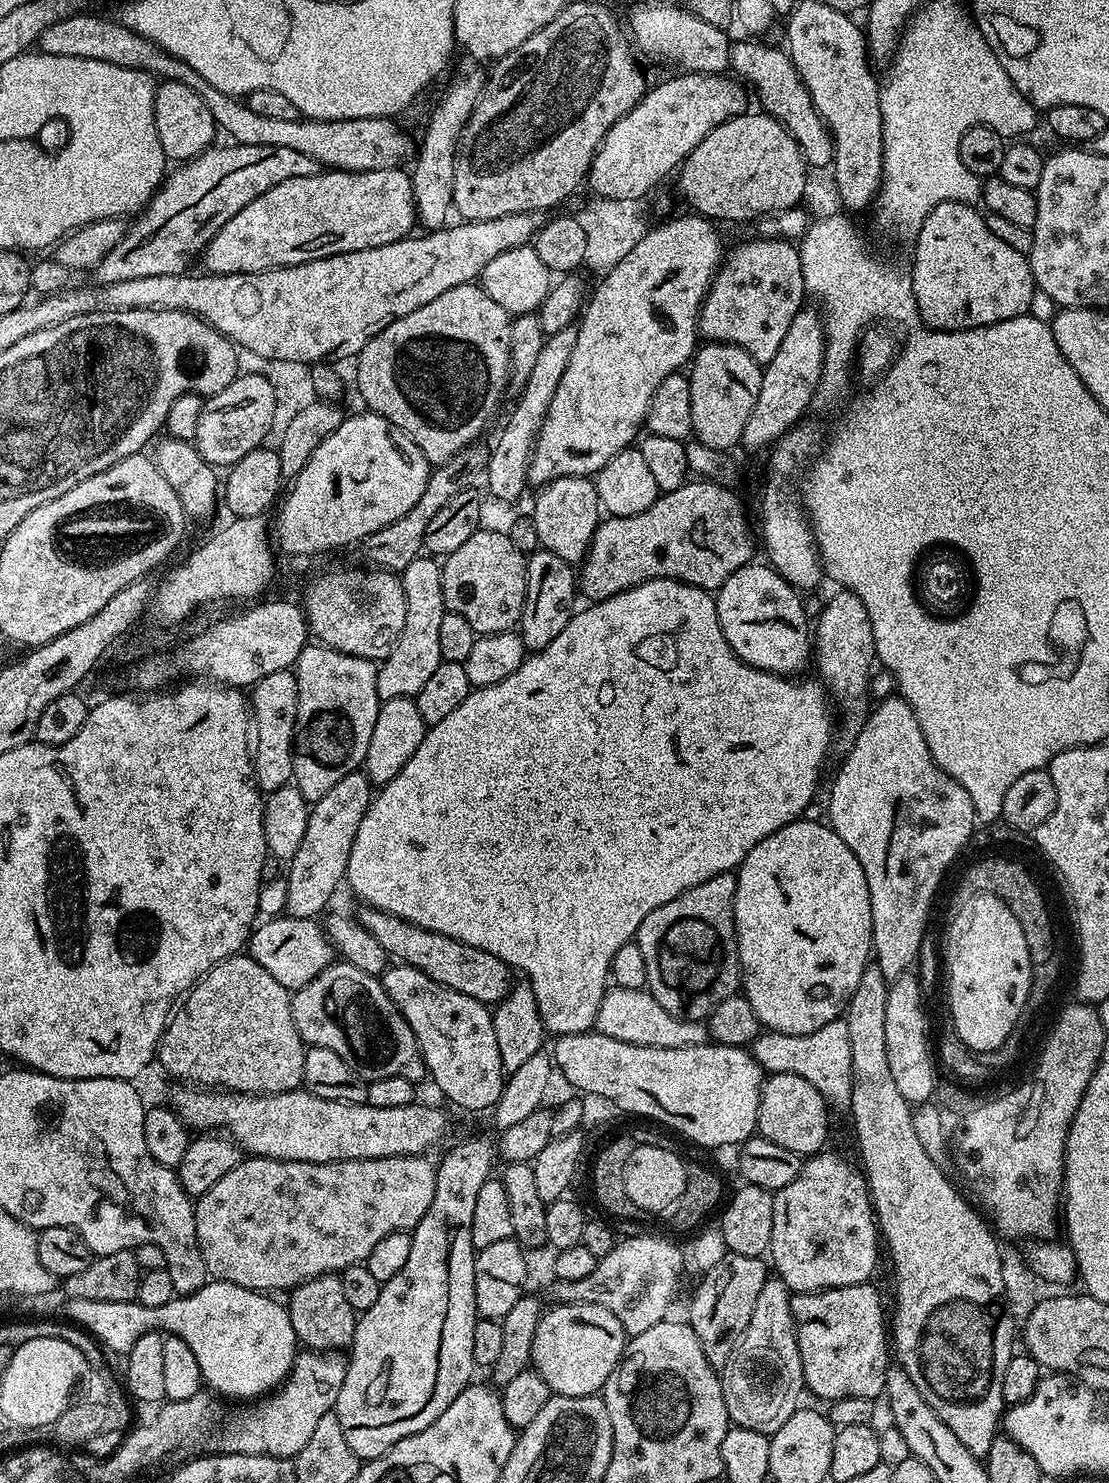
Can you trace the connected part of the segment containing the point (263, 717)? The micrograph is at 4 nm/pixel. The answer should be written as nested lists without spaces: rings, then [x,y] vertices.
[[[295,671],[262,678],[250,692],[250,716],[254,721],[254,775],[261,793],[285,787],[292,780],[292,739],[296,733],[298,682]]]

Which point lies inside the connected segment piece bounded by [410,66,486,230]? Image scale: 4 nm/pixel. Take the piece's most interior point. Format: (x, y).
(433, 175)

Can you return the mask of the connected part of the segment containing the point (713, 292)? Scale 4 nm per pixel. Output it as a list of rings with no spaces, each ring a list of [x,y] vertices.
[[[783,238],[755,239],[738,245],[729,256],[727,253],[723,257],[720,267],[716,269],[708,295],[700,305],[698,332],[708,342],[736,344],[763,366],[770,362],[770,358],[774,358],[774,354],[778,354],[778,346],[782,346],[782,338],[786,338],[790,322],[794,322],[801,308],[805,307],[806,293],[799,247],[793,241]]]

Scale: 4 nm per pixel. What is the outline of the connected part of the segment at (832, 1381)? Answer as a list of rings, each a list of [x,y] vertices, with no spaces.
[[[869,1282],[792,1296],[804,1387],[823,1402],[847,1396],[876,1398],[884,1392],[890,1367],[890,1336],[886,1331],[886,1308],[884,1312],[874,1285]]]

